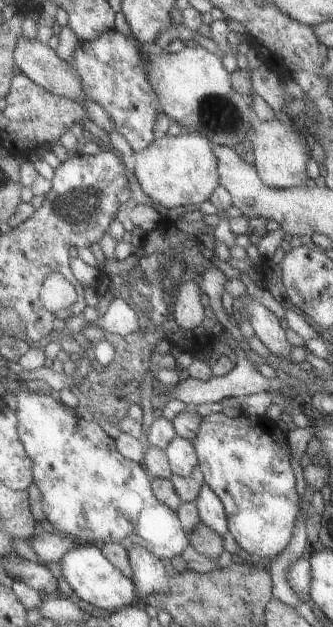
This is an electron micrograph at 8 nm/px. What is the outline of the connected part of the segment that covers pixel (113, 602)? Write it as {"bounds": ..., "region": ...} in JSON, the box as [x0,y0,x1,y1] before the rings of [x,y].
{"bounds":[58,544,138,611],"region":[[[80,544],[79,547],[67,551],[58,561],[62,576],[73,589],[73,594],[75,593],[79,599],[87,603],[93,603],[105,611],[117,611],[131,605],[138,597],[137,587],[133,585],[132,577],[127,577],[115,565],[109,563],[99,546]]]}

